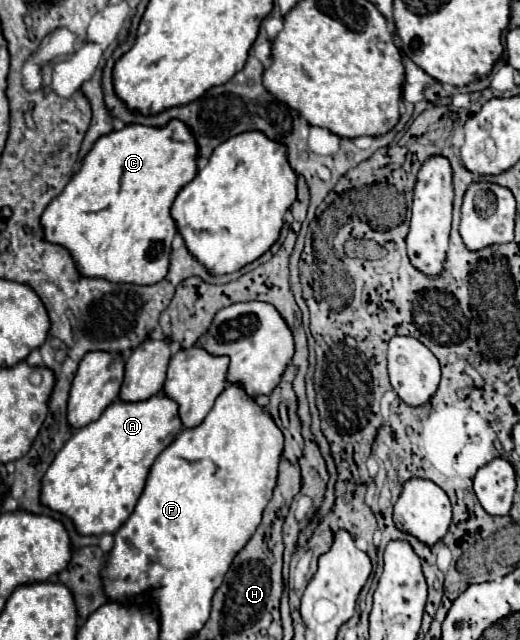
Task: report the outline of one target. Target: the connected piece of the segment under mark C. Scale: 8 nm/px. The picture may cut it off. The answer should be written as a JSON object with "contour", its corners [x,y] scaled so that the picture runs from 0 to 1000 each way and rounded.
{"contour":[[[342,186],[312,202],[242,195],[231,205],[192,214],[162,245],[158,261],[131,283],[127,295],[104,308],[81,333],[85,373],[131,389],[158,433],[258,445],[296,445],[312,439],[327,414],[327,380],[338,367],[327,323],[342,298],[373,280],[377,242],[381,227],[373,223],[373,211],[365,211],[365,202]]]}

